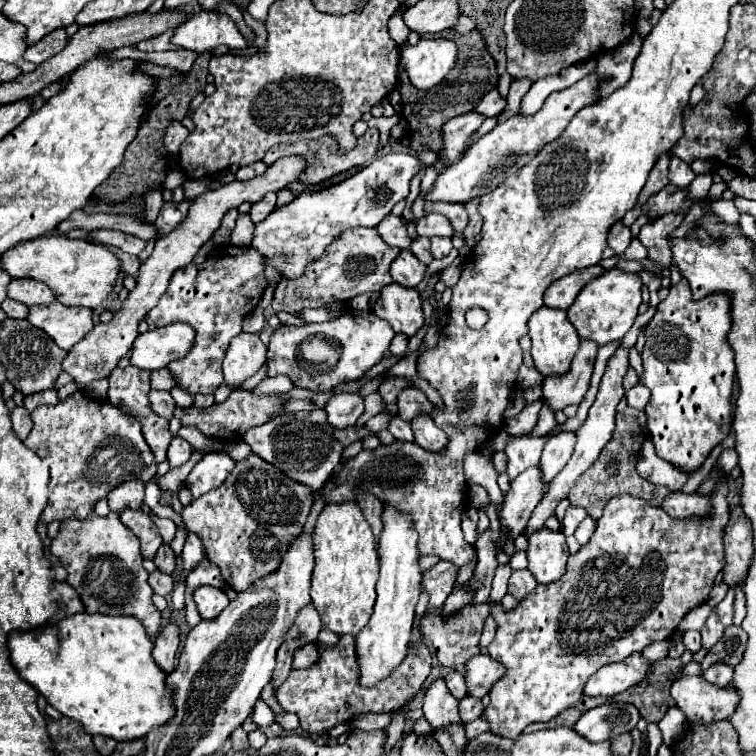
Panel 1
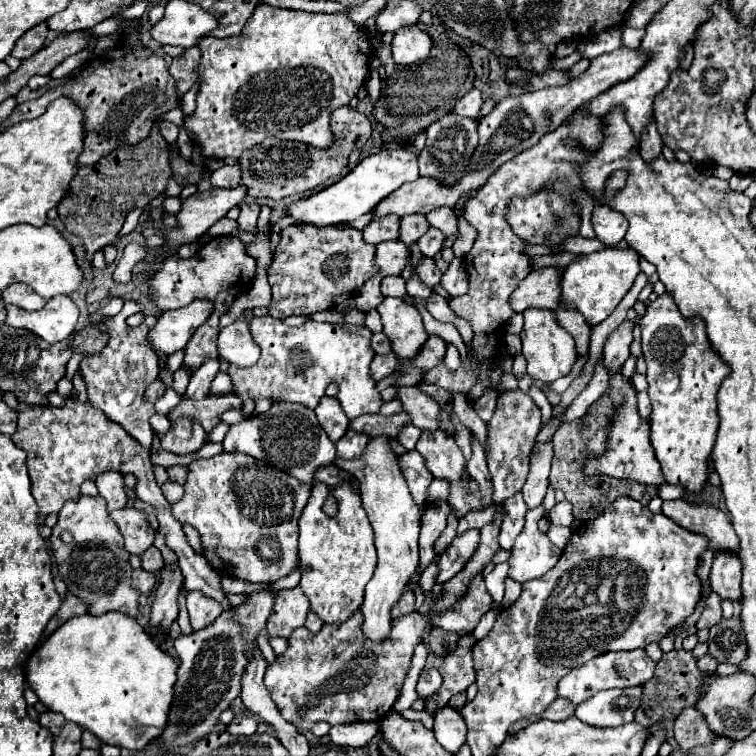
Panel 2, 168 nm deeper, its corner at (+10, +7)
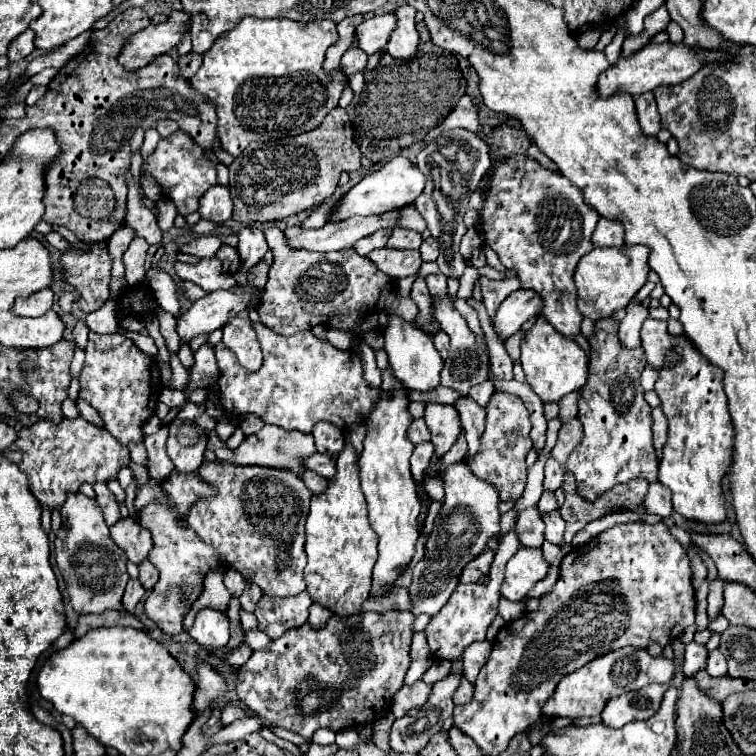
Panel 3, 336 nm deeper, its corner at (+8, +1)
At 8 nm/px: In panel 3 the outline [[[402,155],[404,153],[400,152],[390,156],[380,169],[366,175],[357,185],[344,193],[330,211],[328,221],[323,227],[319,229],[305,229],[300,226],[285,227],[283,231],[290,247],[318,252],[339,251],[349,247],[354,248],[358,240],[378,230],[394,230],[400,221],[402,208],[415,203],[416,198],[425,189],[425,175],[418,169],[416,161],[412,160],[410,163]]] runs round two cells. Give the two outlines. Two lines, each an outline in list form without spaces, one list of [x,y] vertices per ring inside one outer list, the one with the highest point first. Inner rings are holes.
[[[400,152],[390,156],[380,169],[366,175],[357,185],[344,193],[330,211],[327,223],[341,223],[353,216],[380,215],[392,209],[404,208],[408,204],[415,203],[416,198],[425,189],[425,175],[418,169],[416,161],[412,160],[410,163],[402,155],[404,153]]]
[[[402,208],[392,209],[380,215],[353,216],[341,223],[327,223],[318,228],[301,228],[290,226],[283,229],[294,249],[331,252],[354,248],[354,244],[378,230],[394,230],[400,221]]]

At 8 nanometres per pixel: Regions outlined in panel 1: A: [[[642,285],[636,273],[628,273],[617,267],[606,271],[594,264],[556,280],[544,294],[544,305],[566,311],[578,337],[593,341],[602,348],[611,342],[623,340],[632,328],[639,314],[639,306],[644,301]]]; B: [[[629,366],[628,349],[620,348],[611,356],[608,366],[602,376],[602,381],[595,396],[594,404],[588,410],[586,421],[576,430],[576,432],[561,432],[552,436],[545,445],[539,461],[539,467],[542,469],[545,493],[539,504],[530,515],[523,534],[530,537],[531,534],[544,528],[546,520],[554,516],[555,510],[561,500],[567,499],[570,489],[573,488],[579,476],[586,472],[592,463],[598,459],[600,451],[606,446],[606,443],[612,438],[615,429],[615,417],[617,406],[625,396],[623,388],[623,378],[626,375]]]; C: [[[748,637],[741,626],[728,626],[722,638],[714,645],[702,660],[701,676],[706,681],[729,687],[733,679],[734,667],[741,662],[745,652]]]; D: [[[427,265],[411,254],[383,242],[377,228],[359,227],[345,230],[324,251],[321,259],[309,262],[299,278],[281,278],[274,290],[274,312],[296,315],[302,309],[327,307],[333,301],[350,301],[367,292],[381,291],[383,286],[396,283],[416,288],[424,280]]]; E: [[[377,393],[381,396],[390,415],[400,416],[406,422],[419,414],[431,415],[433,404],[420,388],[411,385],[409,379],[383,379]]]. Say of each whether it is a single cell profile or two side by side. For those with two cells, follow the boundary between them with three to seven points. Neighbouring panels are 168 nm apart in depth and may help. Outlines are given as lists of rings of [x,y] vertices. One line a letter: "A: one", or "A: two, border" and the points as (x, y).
A: two, border (607, 271), (594, 277), (575, 296), (566, 310)
B: two, border (576, 432), (576, 440), (571, 456), (548, 483), (546, 490)
C: two, border (733, 667), (725, 662), (718, 661), (713, 663), (704, 673)
D: two, border (401, 250), (389, 266), (389, 273), (393, 282)
E: two, border (410, 385), (407, 385), (397, 394), (395, 402), (397, 414)

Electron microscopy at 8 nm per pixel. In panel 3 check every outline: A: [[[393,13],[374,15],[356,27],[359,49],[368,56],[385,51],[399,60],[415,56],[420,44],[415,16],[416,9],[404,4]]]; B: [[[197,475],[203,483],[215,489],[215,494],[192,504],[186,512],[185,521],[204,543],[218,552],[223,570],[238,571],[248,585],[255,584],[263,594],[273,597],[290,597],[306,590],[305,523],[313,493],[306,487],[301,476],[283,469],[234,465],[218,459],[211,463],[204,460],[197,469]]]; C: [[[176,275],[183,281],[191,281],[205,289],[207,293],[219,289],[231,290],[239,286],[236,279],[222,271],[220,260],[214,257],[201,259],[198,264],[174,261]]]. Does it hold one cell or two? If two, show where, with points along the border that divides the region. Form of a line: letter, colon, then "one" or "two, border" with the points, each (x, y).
A: two, border (393, 12), (396, 23), (389, 35), (384, 50)
B: one
C: one

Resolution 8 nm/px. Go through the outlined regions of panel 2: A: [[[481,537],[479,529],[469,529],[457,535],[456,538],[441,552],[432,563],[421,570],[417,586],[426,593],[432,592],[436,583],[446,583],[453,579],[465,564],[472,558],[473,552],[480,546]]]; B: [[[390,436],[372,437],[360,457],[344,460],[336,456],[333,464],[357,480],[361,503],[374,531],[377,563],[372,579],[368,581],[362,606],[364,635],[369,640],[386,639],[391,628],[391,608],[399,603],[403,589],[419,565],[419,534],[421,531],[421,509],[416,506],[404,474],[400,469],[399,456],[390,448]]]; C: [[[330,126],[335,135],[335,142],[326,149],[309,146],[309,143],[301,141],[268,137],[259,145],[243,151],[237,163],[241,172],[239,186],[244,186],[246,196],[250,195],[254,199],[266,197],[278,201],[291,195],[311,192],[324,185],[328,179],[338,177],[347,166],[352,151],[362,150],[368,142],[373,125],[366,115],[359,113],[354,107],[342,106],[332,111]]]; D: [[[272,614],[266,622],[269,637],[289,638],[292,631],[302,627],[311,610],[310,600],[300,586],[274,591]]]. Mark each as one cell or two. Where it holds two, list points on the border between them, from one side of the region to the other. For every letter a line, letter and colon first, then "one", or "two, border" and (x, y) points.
A: two, border (438, 555), (435, 578), (437, 582)
B: one
C: one
D: one

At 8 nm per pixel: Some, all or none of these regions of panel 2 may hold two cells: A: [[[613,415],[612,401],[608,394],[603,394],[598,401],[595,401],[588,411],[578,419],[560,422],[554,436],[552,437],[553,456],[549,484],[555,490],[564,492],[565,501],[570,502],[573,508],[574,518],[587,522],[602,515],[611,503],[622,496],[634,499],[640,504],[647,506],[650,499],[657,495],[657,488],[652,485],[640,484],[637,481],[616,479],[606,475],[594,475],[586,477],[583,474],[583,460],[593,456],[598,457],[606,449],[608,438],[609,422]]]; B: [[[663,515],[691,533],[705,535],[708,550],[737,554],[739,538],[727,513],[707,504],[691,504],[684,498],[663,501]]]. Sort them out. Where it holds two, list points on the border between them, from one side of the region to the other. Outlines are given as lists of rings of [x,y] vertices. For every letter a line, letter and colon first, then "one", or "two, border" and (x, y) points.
A: one
B: one

